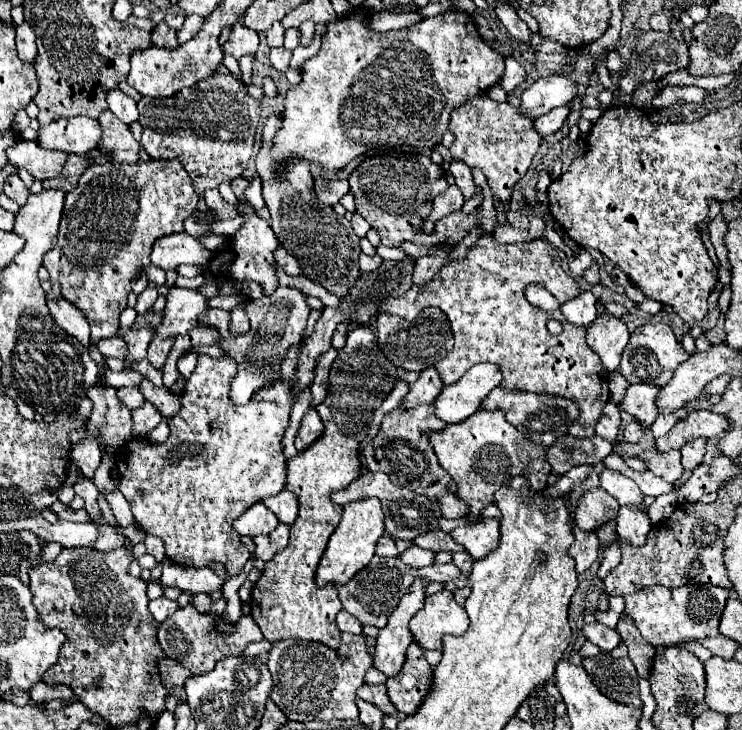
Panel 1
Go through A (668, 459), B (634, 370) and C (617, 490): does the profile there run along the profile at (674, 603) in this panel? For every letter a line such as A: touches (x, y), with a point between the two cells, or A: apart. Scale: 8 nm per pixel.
A: apart
B: apart
C: apart

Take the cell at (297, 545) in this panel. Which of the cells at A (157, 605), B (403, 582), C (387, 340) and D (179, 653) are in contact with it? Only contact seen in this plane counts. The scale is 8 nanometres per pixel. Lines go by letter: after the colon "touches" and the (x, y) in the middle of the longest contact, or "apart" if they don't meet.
A: apart
B: touches (338, 598)
C: touches (382, 350)
D: touches (257, 624)

